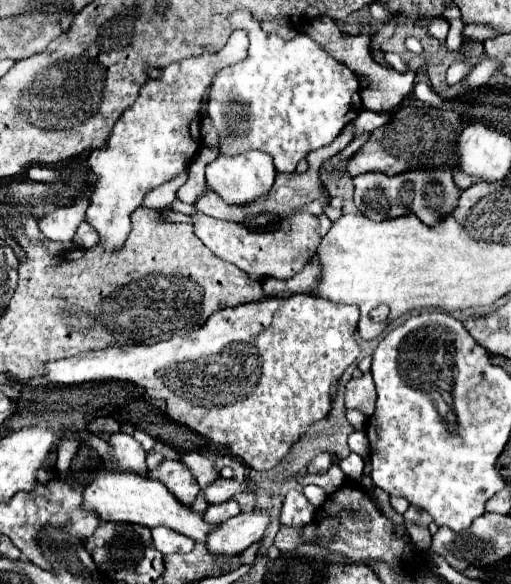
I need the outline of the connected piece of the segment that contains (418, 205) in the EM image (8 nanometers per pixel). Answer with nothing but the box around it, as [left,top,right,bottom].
[354,171,460,227]

